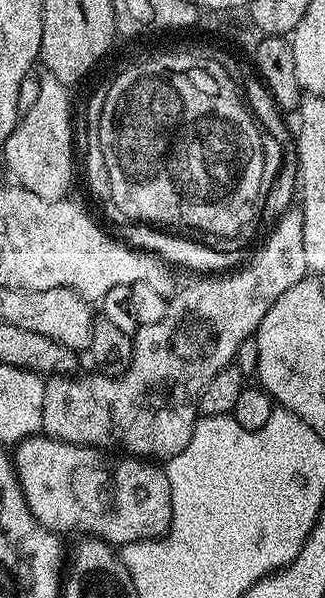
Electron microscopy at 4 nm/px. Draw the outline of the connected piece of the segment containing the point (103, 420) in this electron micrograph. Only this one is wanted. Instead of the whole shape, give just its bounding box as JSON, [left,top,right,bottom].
[42,209,308,460]

